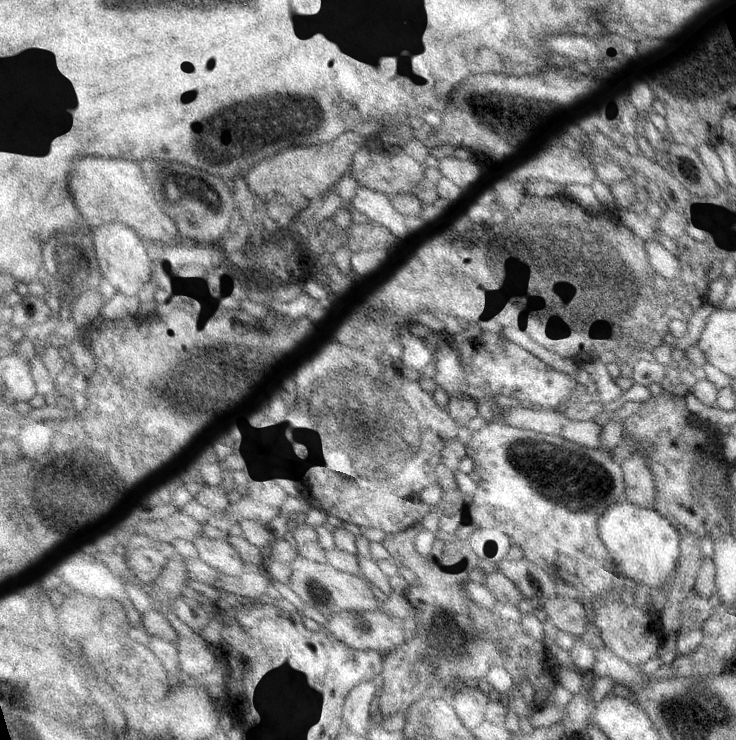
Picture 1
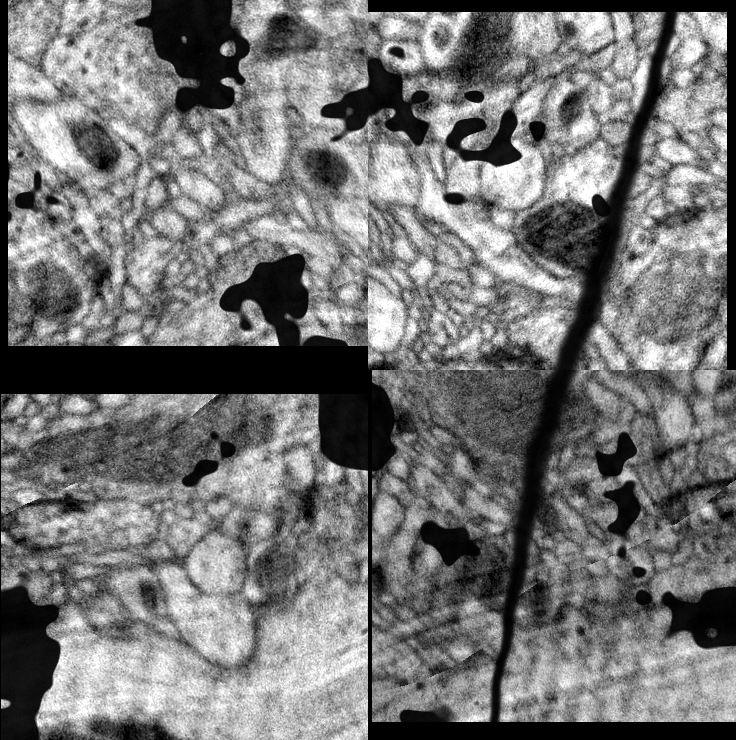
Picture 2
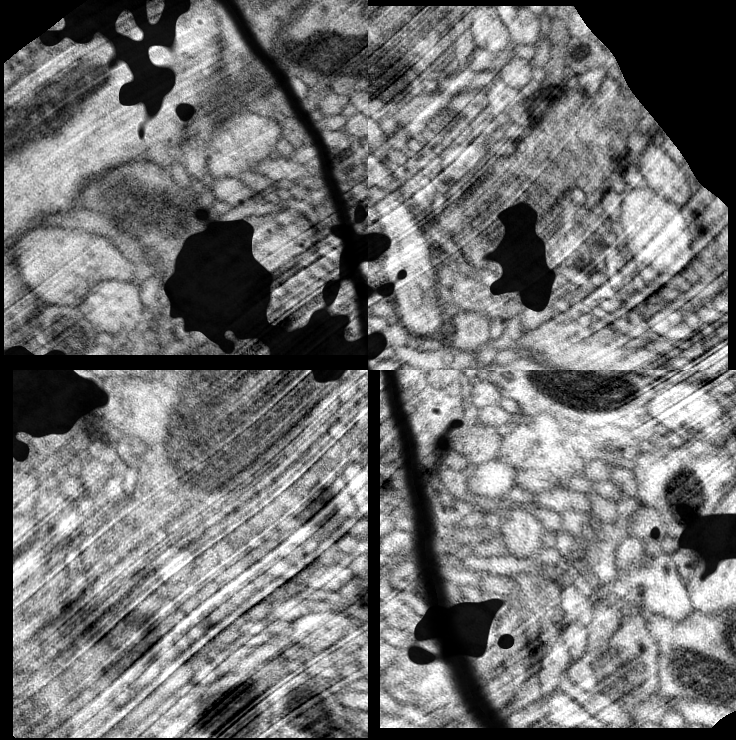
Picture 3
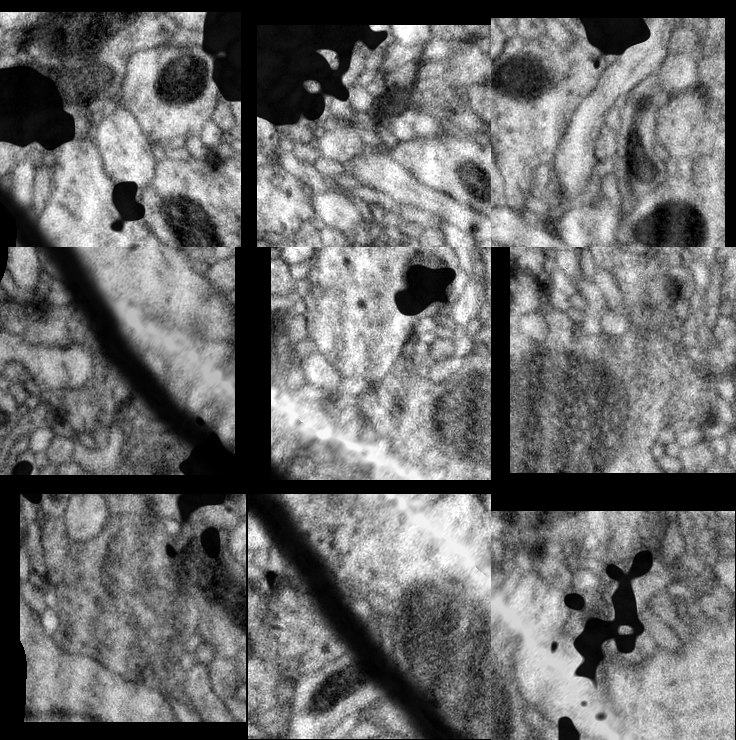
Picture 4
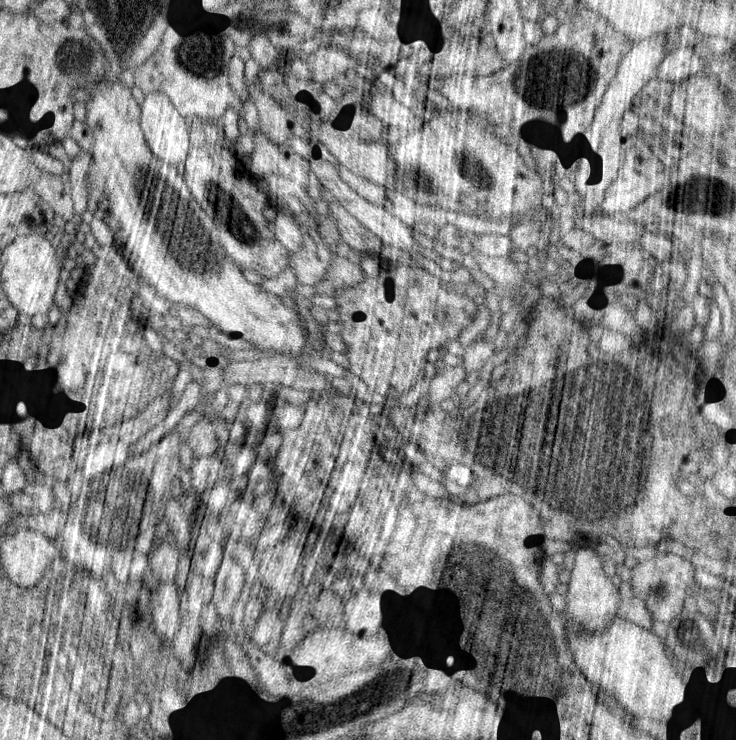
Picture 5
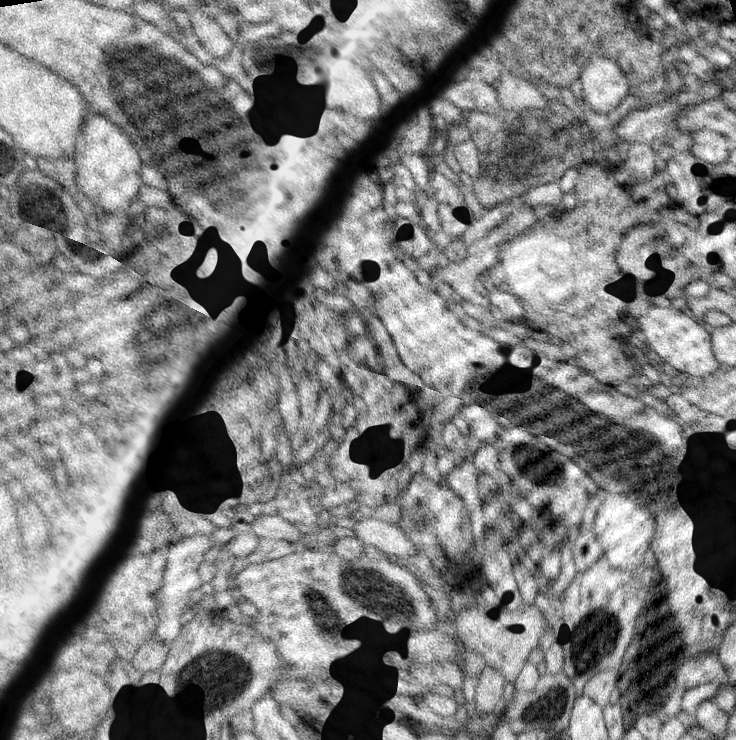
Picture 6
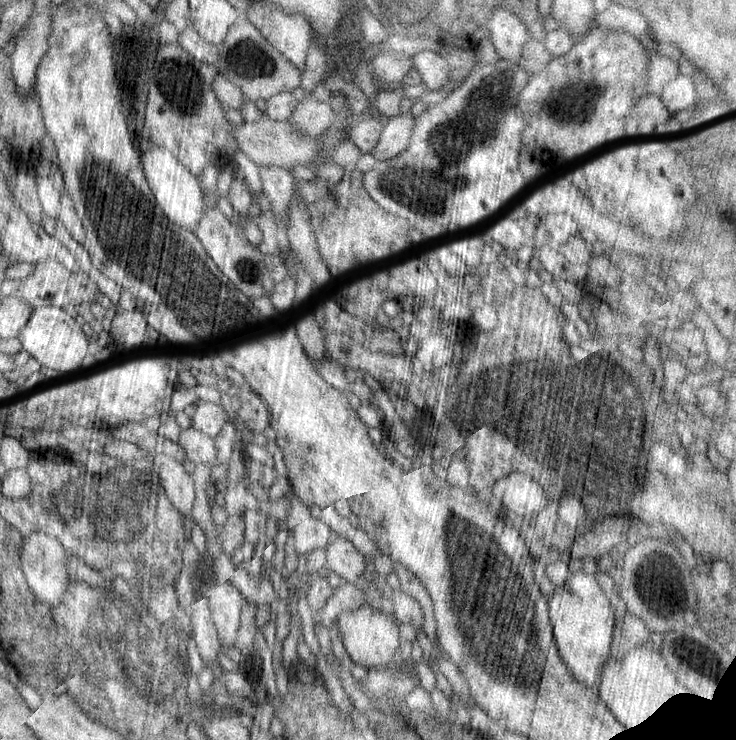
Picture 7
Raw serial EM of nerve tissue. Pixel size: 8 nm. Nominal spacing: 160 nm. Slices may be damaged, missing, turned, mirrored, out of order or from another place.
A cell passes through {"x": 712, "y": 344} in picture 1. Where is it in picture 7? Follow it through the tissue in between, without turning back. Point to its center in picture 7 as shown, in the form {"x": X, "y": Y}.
{"x": 51, "y": 338}

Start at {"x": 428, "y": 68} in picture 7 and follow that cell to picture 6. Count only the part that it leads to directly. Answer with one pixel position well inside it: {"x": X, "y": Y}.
{"x": 398, "y": 739}

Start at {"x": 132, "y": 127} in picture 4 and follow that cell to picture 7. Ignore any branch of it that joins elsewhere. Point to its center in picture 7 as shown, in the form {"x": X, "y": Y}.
{"x": 177, "y": 195}

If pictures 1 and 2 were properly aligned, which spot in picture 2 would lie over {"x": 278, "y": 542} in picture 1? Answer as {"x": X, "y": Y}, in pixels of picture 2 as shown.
{"x": 135, "y": 216}

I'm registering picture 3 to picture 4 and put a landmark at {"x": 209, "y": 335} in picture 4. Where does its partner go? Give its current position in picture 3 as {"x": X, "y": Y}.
{"x": 454, "y": 321}

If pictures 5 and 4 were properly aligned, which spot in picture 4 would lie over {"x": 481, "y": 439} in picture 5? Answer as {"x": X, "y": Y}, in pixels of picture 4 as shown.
{"x": 462, "y": 417}

